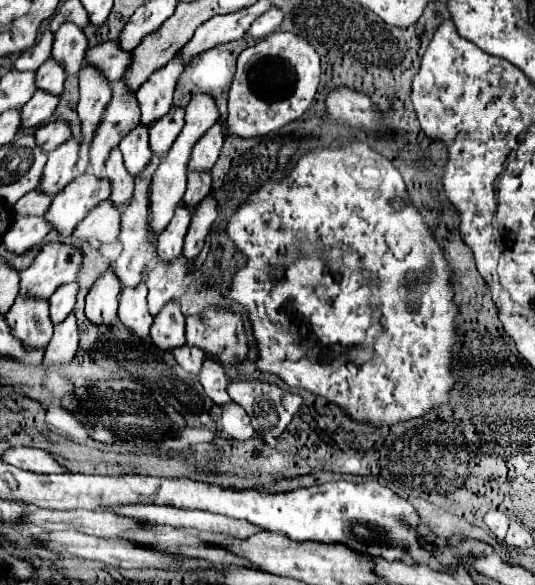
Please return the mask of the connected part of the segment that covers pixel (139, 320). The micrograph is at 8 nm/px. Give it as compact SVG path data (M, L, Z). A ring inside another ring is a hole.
M141 283L135 289L121 291L119 301L119 319L127 327L127 331L139 339L149 337L149 327L153 323L147 311L147 285Z

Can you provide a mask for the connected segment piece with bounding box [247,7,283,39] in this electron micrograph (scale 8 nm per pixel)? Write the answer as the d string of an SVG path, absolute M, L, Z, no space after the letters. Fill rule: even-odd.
M271 7L269 11L261 13L261 15L251 23L251 27L247 29L247 35L253 37L253 39L263 39L263 37L267 37L269 33L273 33L273 31L279 27L281 19L283 19L281 11L275 11L275 7Z

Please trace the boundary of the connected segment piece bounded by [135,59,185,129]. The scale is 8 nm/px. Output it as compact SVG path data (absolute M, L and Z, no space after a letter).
M171 59L167 67L163 67L163 71L157 71L155 75L151 75L147 83L143 83L143 87L139 87L135 95L139 101L143 127L149 129L157 119L161 119L171 109L175 81L183 71L185 71L183 63L179 63L179 59Z

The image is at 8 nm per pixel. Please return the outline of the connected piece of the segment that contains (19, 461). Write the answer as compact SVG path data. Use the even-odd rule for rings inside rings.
M11 447L1 455L1 459L9 465L15 465L31 473L65 473L65 467L61 467L51 453L35 447ZM49 469L57 469L57 471L49 471Z

